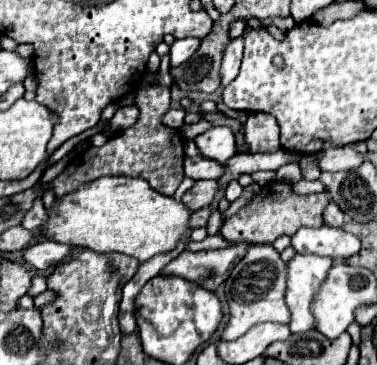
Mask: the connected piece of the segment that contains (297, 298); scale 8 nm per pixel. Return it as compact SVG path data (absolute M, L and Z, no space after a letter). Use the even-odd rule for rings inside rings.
M296 255L288 263L286 305L292 313L292 333L306 333L316 329L316 317L312 317L312 297L326 281L330 267L332 259L320 255Z

